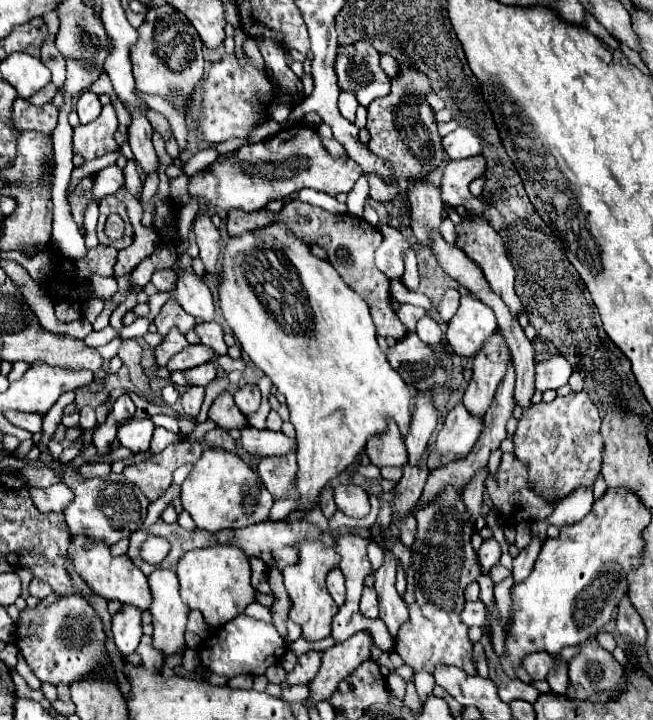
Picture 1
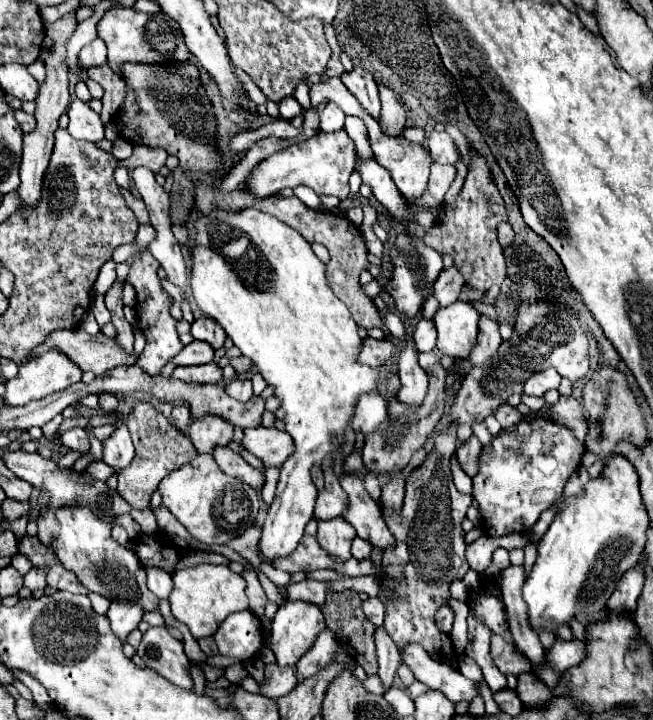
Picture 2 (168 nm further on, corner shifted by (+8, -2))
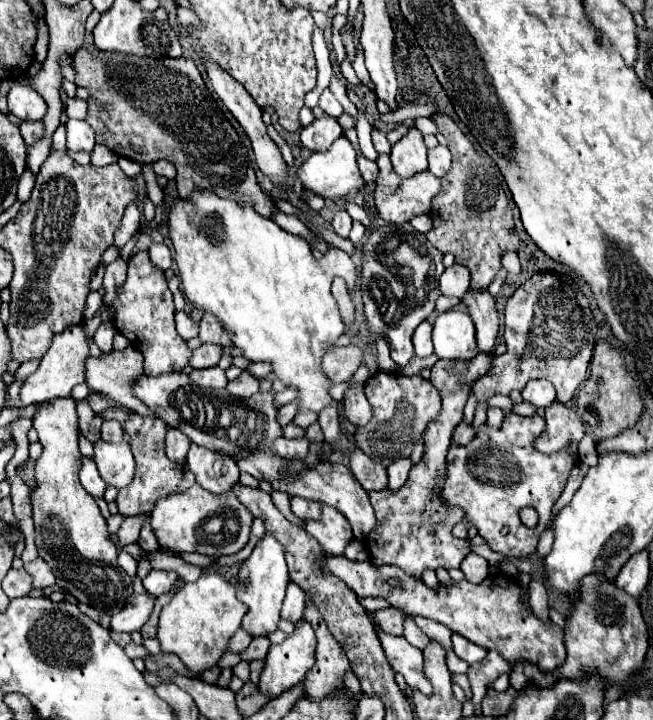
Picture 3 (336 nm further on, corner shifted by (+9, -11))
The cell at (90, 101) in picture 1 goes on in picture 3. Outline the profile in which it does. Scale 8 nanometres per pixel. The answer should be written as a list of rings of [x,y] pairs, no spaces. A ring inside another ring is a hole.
[[[67,120],[67,150],[91,152],[95,146],[95,130],[85,120]]]

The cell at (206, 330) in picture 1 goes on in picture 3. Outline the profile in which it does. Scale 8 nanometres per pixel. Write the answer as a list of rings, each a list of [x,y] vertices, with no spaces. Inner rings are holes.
[[[205,314],[201,324],[199,324],[199,340],[207,342],[207,344],[219,344],[221,348],[231,346],[229,334],[223,330],[219,320],[215,316],[211,316],[211,314]]]

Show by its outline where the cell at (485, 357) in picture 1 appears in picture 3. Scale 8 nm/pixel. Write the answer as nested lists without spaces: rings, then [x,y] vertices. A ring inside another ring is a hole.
[[[469,290],[463,296],[469,316],[475,322],[479,352],[491,354],[495,350],[495,338],[499,330],[499,316],[495,308],[495,298],[487,290]]]

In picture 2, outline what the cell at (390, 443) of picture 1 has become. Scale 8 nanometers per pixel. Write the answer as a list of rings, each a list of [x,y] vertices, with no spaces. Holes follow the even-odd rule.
[[[376,391],[366,393],[356,403],[352,415],[352,427],[356,431],[362,431],[364,435],[372,433],[376,427],[380,427],[386,421],[386,411],[388,411],[388,403],[380,393]]]

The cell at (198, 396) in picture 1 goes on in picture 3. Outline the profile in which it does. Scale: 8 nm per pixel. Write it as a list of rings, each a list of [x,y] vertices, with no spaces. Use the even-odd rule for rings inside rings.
[[[179,428],[167,430],[165,450],[173,462],[185,462],[185,454],[187,454],[189,446],[191,446],[191,440],[187,440],[187,436],[183,436],[183,432],[179,432]]]

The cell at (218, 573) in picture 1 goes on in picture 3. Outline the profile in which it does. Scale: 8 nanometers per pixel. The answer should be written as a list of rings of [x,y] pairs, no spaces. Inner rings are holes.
[[[205,570],[199,580],[187,582],[161,610],[157,640],[163,652],[175,652],[189,670],[201,672],[219,662],[229,638],[241,628],[245,612],[247,606],[237,600],[235,586],[219,572]]]

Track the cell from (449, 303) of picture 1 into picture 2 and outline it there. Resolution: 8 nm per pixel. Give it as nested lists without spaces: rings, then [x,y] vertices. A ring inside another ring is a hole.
[[[452,265],[452,267],[444,269],[438,275],[438,279],[436,279],[434,287],[432,287],[432,293],[440,301],[440,305],[446,307],[446,305],[458,301],[458,295],[460,295],[460,291],[462,291],[464,285],[466,285],[466,281],[464,281],[462,273],[458,271],[458,267]]]

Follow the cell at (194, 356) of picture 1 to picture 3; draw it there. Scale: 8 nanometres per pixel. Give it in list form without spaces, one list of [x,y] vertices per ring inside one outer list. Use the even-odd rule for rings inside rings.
[[[201,344],[191,360],[189,360],[189,366],[191,368],[211,368],[211,366],[217,366],[219,358],[223,354],[223,348],[221,346],[215,346],[215,344]]]

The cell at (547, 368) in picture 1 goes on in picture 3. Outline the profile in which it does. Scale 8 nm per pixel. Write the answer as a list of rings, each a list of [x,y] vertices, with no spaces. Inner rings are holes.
[[[529,380],[521,396],[535,408],[547,408],[555,402],[555,388],[547,380]]]

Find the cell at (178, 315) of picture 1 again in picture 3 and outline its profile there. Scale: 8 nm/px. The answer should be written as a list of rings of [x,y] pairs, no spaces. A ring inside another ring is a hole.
[[[177,312],[175,314],[175,324],[177,324],[177,332],[183,340],[191,340],[197,336],[199,332],[199,326],[191,322],[191,318],[185,314],[185,312]]]

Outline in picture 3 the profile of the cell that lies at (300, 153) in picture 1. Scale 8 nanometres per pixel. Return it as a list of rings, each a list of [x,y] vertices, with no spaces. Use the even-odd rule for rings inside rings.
[[[345,136],[335,140],[331,144],[331,148],[325,150],[325,152],[311,152],[309,158],[297,168],[295,178],[303,184],[305,190],[309,190],[309,192],[313,192],[321,198],[327,198],[327,200],[349,198],[351,194],[361,192],[363,186],[365,186],[363,174],[357,166],[357,160],[355,160],[355,150],[353,150],[351,142]]]

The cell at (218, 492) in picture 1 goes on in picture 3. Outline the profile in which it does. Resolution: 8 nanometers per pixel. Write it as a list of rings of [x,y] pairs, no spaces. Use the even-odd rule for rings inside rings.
[[[193,484],[187,492],[177,492],[175,496],[163,496],[151,512],[151,524],[157,534],[161,548],[179,552],[199,552],[207,556],[225,556],[239,552],[251,532],[253,516],[251,512],[235,498],[233,492],[223,492],[219,496]]]

